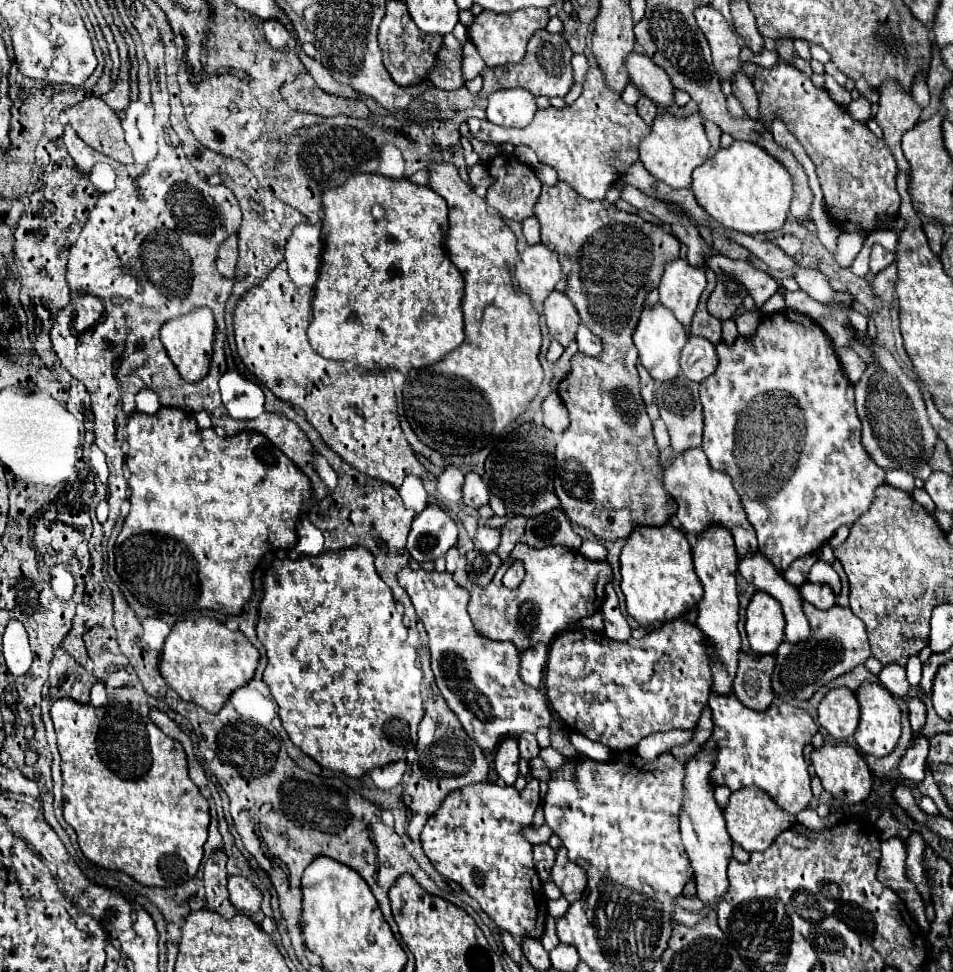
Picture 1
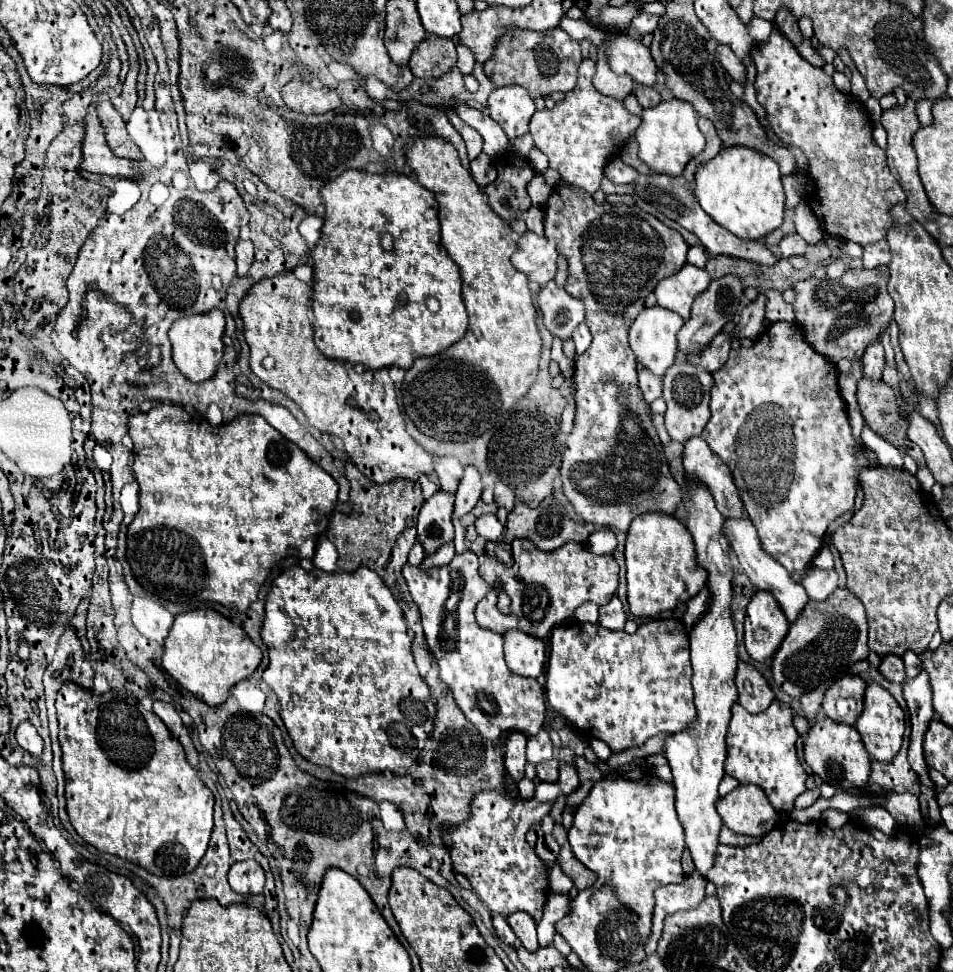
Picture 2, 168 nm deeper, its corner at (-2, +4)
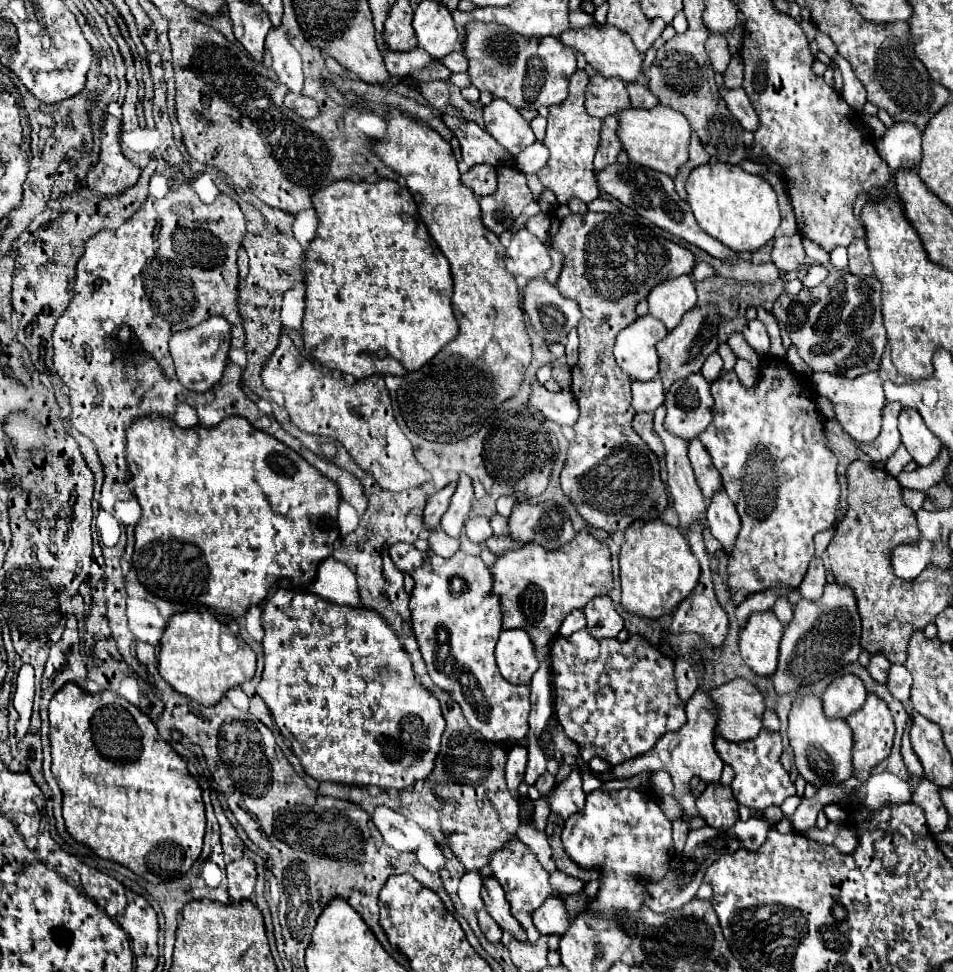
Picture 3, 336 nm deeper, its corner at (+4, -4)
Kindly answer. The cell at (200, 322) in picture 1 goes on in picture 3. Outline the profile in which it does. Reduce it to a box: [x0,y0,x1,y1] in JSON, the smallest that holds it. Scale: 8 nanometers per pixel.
[169,317,231,393]

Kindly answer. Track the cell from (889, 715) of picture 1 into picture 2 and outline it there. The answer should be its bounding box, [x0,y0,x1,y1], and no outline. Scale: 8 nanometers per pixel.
[855,683,905,761]

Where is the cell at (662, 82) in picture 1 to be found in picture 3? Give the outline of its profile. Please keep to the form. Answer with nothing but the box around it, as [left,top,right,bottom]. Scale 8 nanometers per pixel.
[559,25,641,83]

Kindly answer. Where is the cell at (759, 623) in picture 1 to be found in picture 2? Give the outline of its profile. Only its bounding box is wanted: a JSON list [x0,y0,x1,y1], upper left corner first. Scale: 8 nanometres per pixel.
[745,591,789,661]

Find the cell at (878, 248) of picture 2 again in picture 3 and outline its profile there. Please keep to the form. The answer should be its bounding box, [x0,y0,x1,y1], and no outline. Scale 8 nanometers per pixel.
[849,239,873,275]

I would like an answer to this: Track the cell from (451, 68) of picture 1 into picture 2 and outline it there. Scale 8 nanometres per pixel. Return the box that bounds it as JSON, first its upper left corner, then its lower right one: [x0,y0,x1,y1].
[409,35,457,79]

